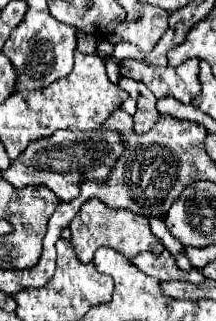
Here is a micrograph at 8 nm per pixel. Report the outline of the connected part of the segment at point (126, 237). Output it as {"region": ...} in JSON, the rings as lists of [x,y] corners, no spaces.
{"region":[[[92,198],[88,200],[80,212],[76,214],[76,218],[70,224],[72,230],[72,248],[76,250],[76,258],[80,258],[80,262],[88,264],[94,258],[94,252],[100,246],[110,246],[114,250],[118,250],[120,254],[124,254],[126,258],[132,258],[140,252],[162,252],[164,246],[162,242],[150,232],[150,224],[146,216],[134,214],[134,212],[126,212],[126,210],[112,210],[108,208],[104,202]]]}

